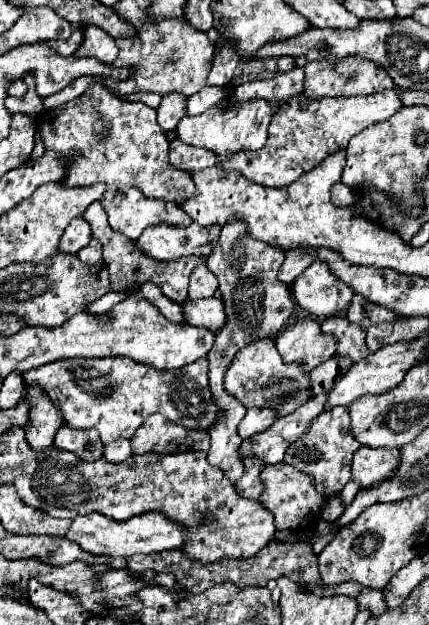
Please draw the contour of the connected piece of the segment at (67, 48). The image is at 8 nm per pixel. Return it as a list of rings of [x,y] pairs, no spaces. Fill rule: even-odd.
[[[78,27],[78,29],[72,31],[72,37],[70,37],[68,41],[48,41],[48,43],[44,43],[44,45],[54,47],[60,55],[74,55],[76,49],[80,47],[80,43],[82,43],[82,29]]]

